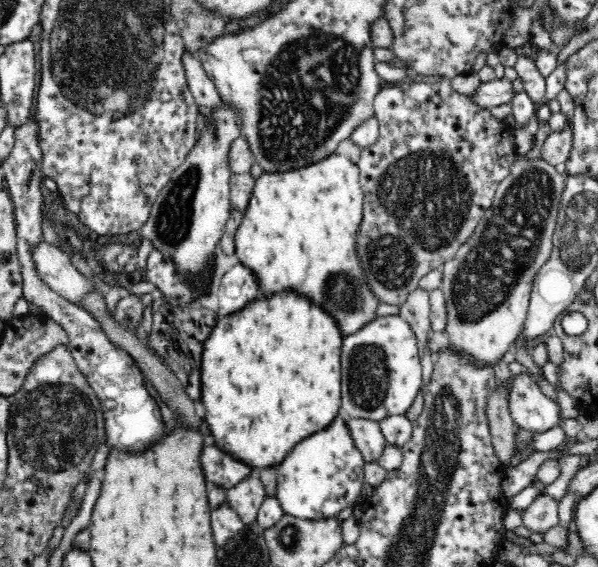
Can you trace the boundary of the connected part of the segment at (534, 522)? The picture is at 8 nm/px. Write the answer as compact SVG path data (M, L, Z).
M543 488L538 489L537 497L527 509L522 511L523 525L532 532L545 533L555 525L560 525L558 505L560 501L551 497Z

